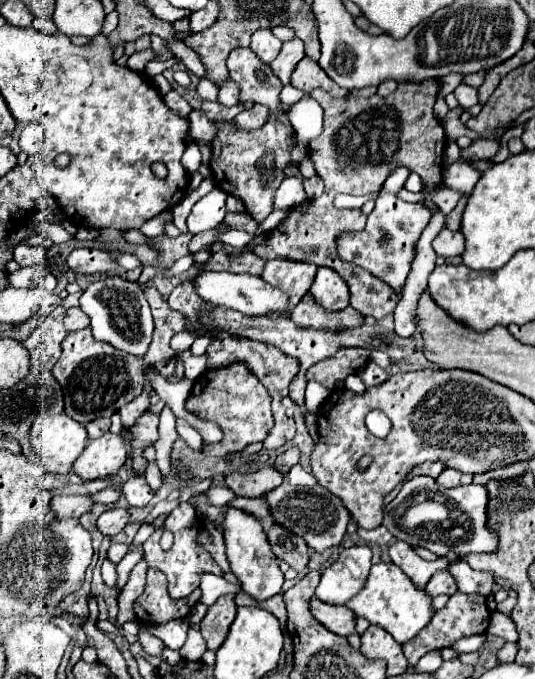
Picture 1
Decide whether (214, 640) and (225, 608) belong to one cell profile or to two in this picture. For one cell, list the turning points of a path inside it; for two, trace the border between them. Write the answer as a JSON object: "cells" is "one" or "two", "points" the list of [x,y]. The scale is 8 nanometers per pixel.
{"cells":"one","points":[[214,624]]}

